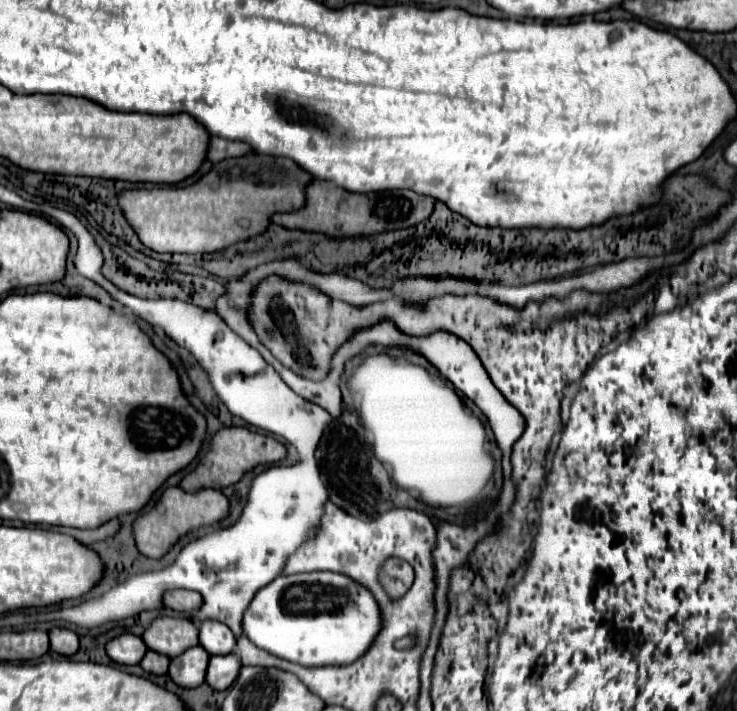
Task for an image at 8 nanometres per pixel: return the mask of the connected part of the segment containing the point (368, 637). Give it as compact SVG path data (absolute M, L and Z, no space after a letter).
M334 572L278 576L256 592L256 596L252 598L250 606L242 616L242 634L252 644L266 650L268 654L286 658L290 662L298 662L302 666L350 664L370 648L378 630L380 630L380 610L372 594L364 586L350 580L348 576L340 576Z

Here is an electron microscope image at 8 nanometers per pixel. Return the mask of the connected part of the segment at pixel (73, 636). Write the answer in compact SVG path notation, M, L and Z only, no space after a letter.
M54 626L50 630L50 648L58 654L70 656L78 650L78 634L68 630L68 628L58 628Z

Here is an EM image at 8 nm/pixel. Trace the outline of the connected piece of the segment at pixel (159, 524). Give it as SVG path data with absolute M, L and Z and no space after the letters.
M166 488L160 502L134 520L132 534L136 540L136 548L140 554L144 554L148 558L160 558L190 528L214 524L220 518L224 518L228 514L228 506L230 506L228 498L220 490L210 490L210 488L204 490L202 488L196 492L184 492L180 488Z

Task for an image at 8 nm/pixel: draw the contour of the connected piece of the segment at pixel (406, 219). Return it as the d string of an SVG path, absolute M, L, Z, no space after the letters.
M312 180L306 186L306 206L288 212L288 214L274 214L272 222L286 226L286 228L300 228L300 230L316 230L328 236L362 236L362 234L376 234L388 232L398 228L410 228L432 214L434 198L420 196L412 190L396 190L396 192L368 192L368 194L352 194L328 180Z

